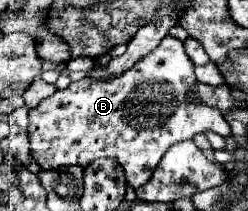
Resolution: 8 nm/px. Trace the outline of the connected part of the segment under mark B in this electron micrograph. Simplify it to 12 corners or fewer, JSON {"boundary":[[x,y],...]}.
{"boundary":[[165,36],[119,80],[85,76],[29,110],[41,170],[109,156],[139,188],[173,144],[231,136],[185,102]]}

